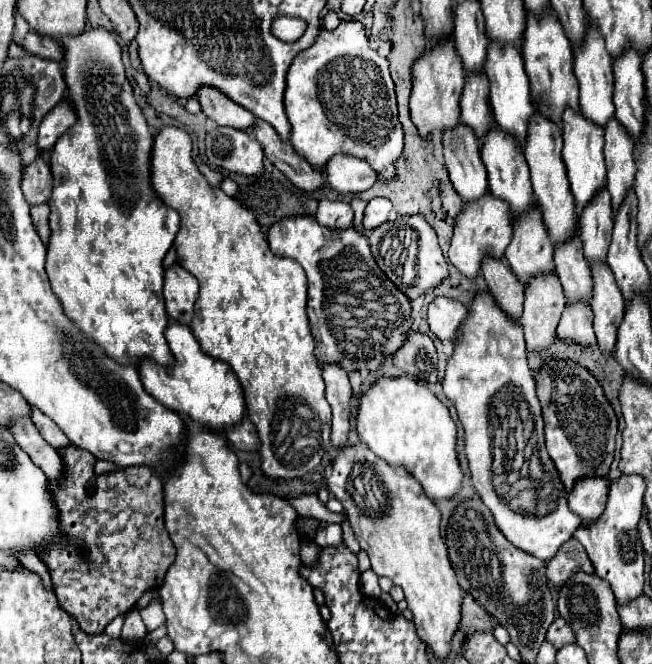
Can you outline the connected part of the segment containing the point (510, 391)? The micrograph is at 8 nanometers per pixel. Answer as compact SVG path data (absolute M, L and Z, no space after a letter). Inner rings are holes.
M490 294L476 296L468 320L460 328L460 338L454 344L454 356L446 366L446 376L442 380L444 394L454 402L458 418L464 426L466 456L470 462L472 484L480 494L482 502L490 508L496 526L516 548L534 554L536 558L550 560L560 550L560 546L574 536L582 526L582 520L568 508L566 490L560 482L560 474L554 462L548 458L544 446L544 420L540 402L536 396L536 384L532 372L526 364L526 348L522 326L512 322L492 300ZM496 412L508 414L508 426L498 424ZM524 430L530 430L530 438L524 438Z

